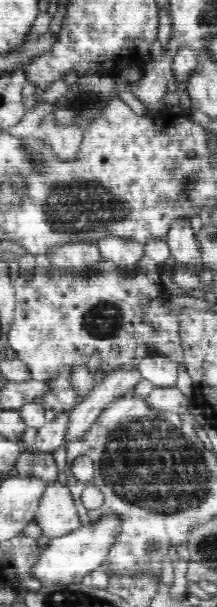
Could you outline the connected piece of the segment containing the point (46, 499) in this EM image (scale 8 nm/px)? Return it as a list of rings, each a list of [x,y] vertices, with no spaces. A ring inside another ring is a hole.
[[[58,480],[47,483],[34,520],[40,526],[42,534],[51,539],[65,536],[82,526],[69,487]]]

